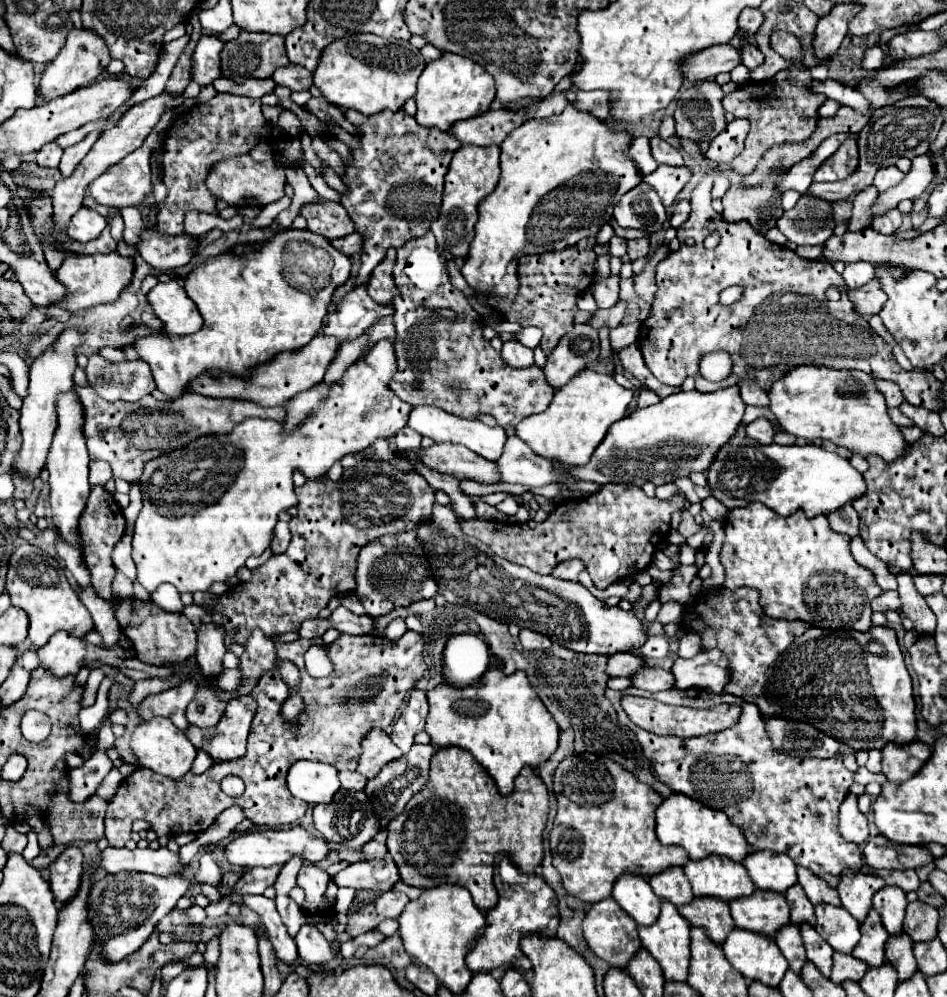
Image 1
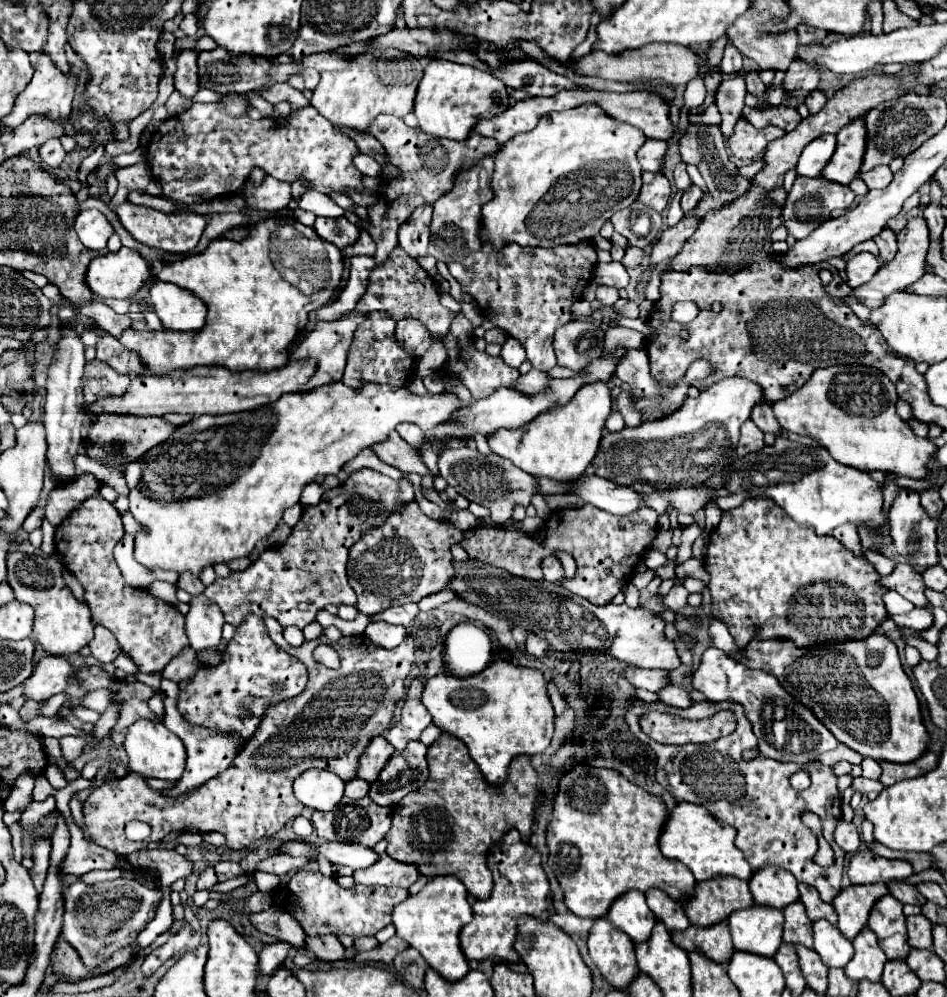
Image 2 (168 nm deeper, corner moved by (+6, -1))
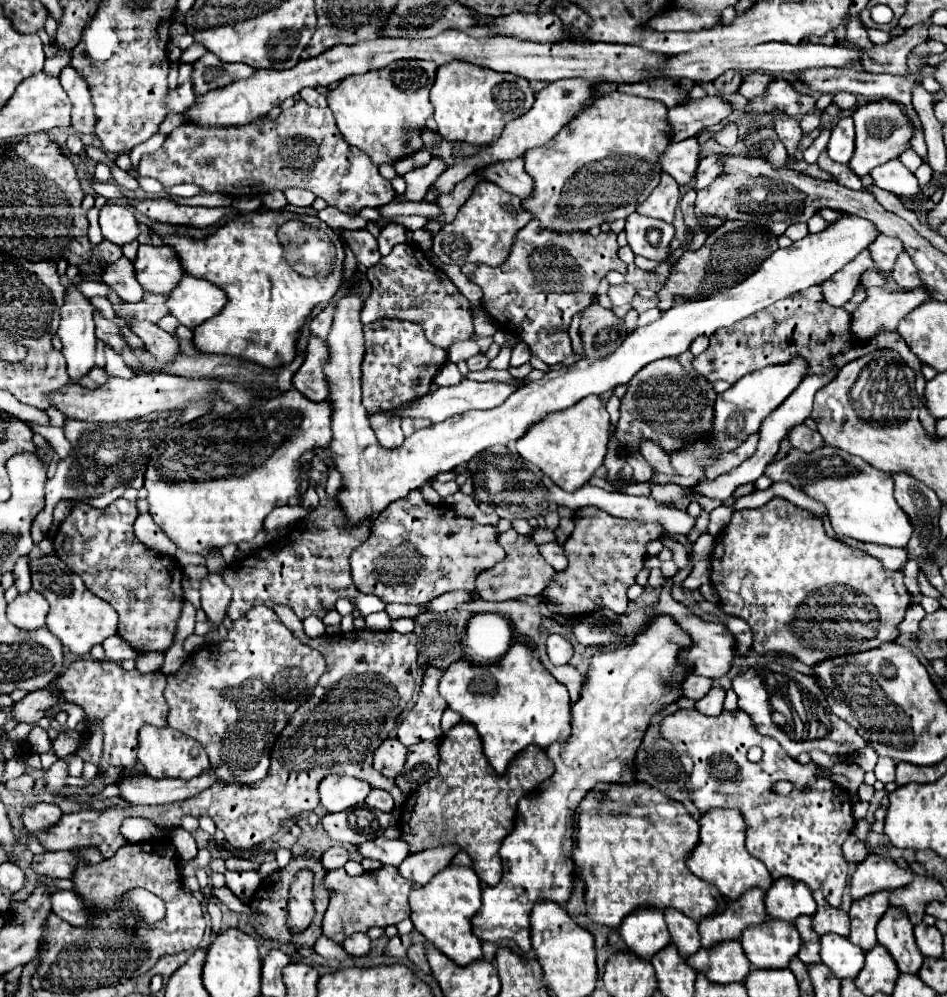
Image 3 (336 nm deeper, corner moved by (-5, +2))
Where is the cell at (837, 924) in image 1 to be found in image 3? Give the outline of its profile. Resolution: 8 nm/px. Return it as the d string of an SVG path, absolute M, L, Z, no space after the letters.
M826 934L820 938L820 956L822 962L830 968L830 972L838 978L850 978L854 980L858 972L864 966L864 952L854 946L848 938L842 938L838 934Z

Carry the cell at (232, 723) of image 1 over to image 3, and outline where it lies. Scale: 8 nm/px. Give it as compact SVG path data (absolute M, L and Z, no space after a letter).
M212 768L192 780L174 780L174 778L164 778L164 780L154 780L150 776L140 776L140 778L120 778L116 784L120 788L120 798L130 802L130 804L172 804L178 800L188 800L198 796L202 790L210 788L214 784L216 776Z

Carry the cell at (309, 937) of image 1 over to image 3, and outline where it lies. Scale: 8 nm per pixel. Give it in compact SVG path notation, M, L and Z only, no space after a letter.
M354 934L354 936L346 938L346 940L342 942L342 946L344 946L344 950L350 952L352 956L364 956L364 954L368 954L368 950L370 950L370 938L368 938L366 934Z

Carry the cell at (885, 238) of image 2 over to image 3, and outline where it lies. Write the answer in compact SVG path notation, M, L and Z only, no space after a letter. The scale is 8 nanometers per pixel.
M906 252L898 256L898 262L894 264L894 270L892 270L892 278L902 290L914 290L922 286L922 280L918 278L918 270Z

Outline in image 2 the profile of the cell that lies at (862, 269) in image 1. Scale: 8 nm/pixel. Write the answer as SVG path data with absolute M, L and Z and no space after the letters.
M865 251L855 255L851 261L847 261L847 269L845 269L847 285L851 289L857 289L859 285L867 283L877 273L877 269L879 269L879 263L871 253Z

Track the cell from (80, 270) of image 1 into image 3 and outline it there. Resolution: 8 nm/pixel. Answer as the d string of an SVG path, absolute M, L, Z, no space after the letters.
M148 244L138 248L134 270L138 282L148 292L172 292L186 274L178 254L172 248Z

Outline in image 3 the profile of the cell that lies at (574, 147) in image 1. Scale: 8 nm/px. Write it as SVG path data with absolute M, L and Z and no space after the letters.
M622 92L598 96L598 100L594 100L592 106L576 116L570 124L566 124L566 128L562 128L562 132L558 132L550 144L532 148L524 154L526 172L534 180L534 196L522 202L524 208L532 212L544 228L556 232L588 232L592 226L630 216L630 212L634 212L636 206L646 200L660 180L658 156L666 150L666 144L670 144L672 136L666 112L668 108L662 102L650 98Z

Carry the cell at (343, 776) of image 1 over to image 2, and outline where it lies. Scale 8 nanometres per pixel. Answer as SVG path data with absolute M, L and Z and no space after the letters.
M359 777L345 783L345 797L349 797L349 799L361 799L367 795L367 791L369 791L369 783Z

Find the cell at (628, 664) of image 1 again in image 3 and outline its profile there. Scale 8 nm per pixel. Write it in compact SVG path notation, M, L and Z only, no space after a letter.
M696 674L686 676L686 680L680 684L680 690L684 692L684 696L692 698L694 702L700 700L702 696L706 696L706 692L710 688L712 688L712 680L704 678L704 676L696 676Z

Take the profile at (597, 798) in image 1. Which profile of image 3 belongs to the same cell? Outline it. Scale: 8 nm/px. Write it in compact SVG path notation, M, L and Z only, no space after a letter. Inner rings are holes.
M646 782L636 784L598 784L586 794L578 806L576 816L576 842L574 842L574 866L576 876L586 882L586 912L594 924L616 930L622 920L640 908L674 908L688 918L700 922L710 914L724 912L726 898L712 884L694 876L686 864L690 852L698 844L698 822L686 812L680 802L664 796ZM604 806L628 806L630 814L612 814Z

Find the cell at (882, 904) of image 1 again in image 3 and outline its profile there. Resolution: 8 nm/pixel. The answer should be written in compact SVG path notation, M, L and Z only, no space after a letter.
M888 908L878 922L878 942L890 952L898 970L904 974L918 974L924 962L924 956L916 948L912 928L906 912L900 908Z

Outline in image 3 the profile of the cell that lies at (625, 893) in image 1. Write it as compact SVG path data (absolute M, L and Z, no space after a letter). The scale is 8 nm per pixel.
M642 910L626 916L626 922L620 926L620 936L626 942L628 950L642 960L650 960L654 952L660 952L670 944L670 934L660 910Z

